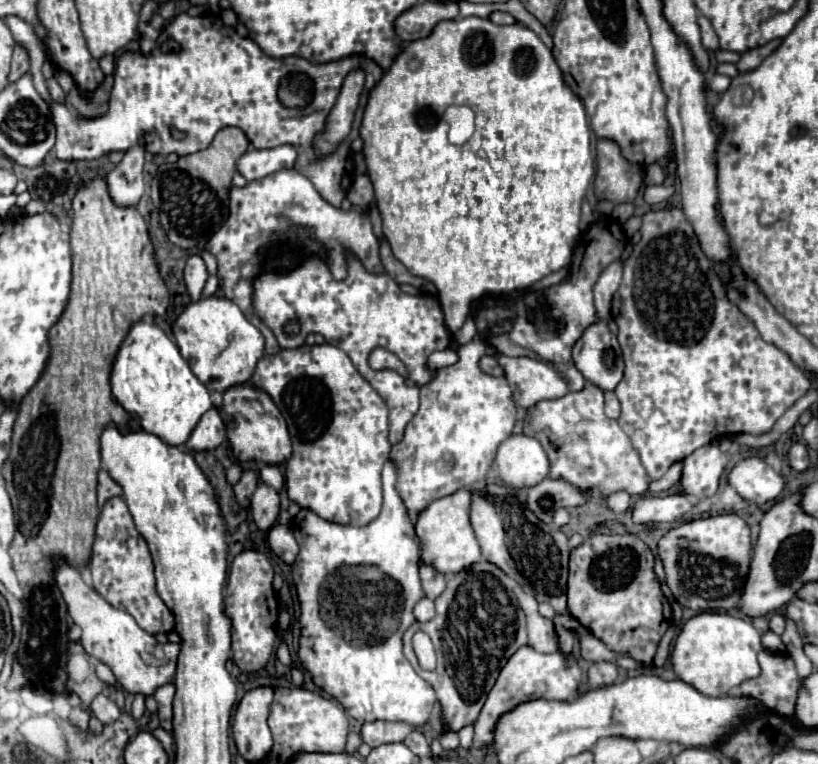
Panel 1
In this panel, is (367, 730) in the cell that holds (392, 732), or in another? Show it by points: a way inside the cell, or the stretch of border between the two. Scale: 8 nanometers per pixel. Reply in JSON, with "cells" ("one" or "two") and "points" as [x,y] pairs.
{"cells":"one","points":[[386,738]]}

